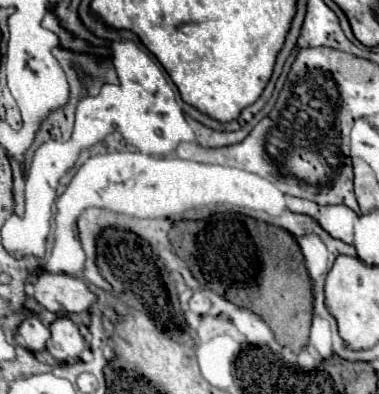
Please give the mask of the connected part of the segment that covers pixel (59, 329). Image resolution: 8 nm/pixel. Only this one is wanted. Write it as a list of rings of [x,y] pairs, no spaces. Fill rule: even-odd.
[[[60,313],[50,323],[50,339],[46,341],[46,349],[60,363],[64,363],[68,357],[78,357],[80,351],[86,349],[84,337],[66,313]]]

